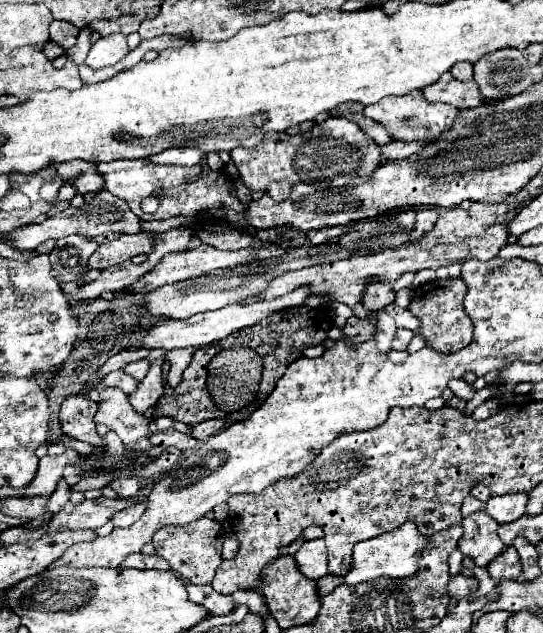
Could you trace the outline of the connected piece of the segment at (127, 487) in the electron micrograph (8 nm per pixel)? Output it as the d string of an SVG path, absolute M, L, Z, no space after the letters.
M120 477L110 483L120 497L134 497L140 489L140 481L136 477Z

